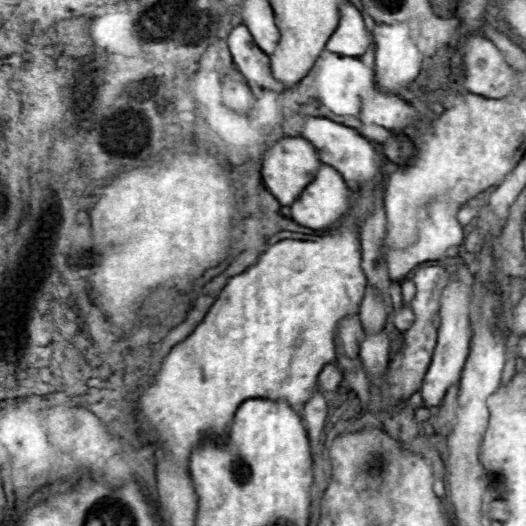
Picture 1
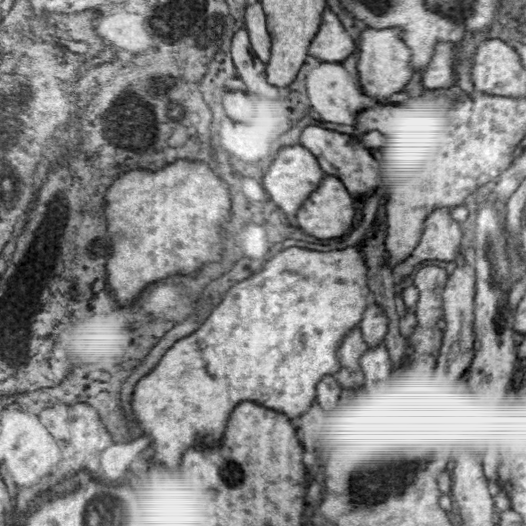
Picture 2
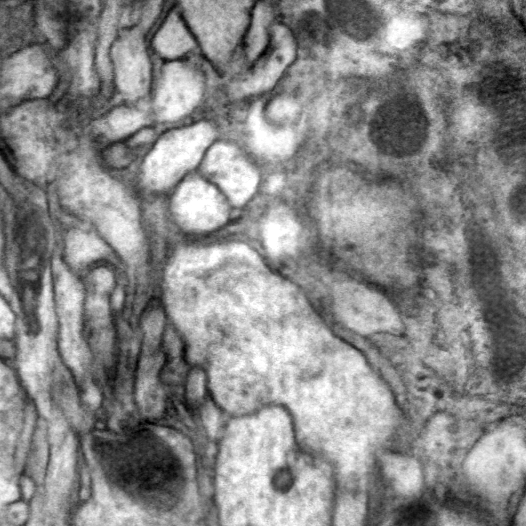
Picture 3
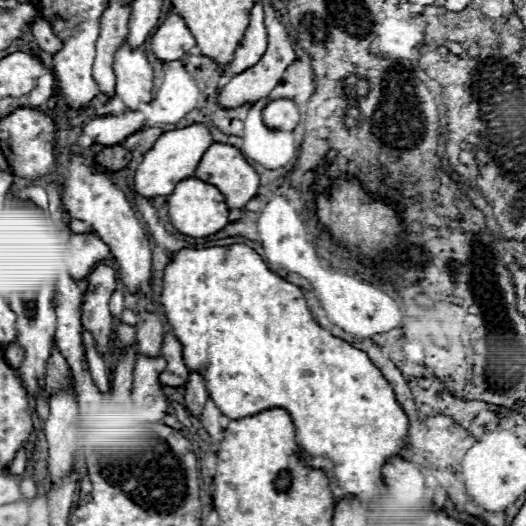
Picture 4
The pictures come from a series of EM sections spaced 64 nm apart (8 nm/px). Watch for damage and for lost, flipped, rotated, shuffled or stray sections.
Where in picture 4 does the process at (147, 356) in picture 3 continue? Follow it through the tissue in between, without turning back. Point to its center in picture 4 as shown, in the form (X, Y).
(150, 406)

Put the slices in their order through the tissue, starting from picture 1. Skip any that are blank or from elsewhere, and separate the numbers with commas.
1, 2, 3, 4

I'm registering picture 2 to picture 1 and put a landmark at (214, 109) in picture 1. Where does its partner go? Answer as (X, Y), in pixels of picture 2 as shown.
(217, 112)

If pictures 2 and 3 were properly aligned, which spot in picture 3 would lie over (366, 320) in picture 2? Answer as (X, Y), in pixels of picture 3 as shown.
(161, 313)

